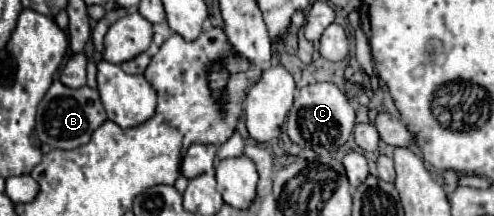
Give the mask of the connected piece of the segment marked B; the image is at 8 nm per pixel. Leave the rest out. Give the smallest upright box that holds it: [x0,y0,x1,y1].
[37,80,107,150]

